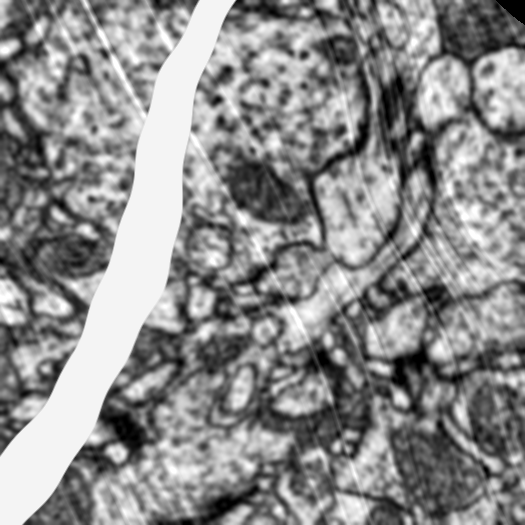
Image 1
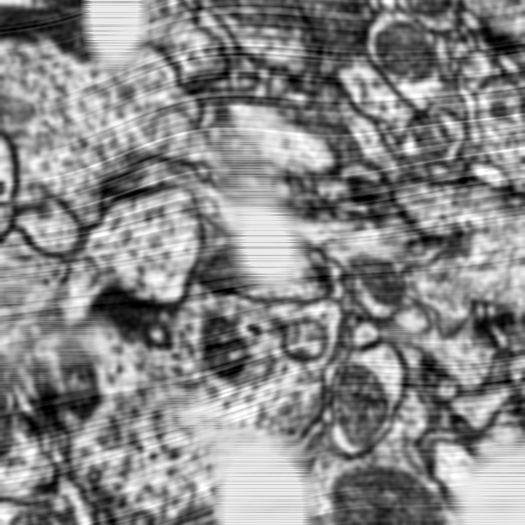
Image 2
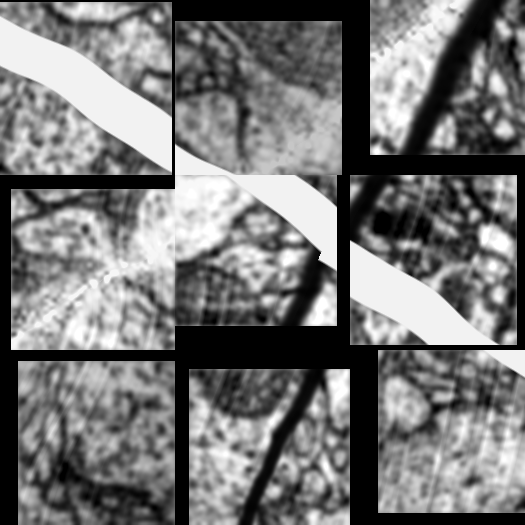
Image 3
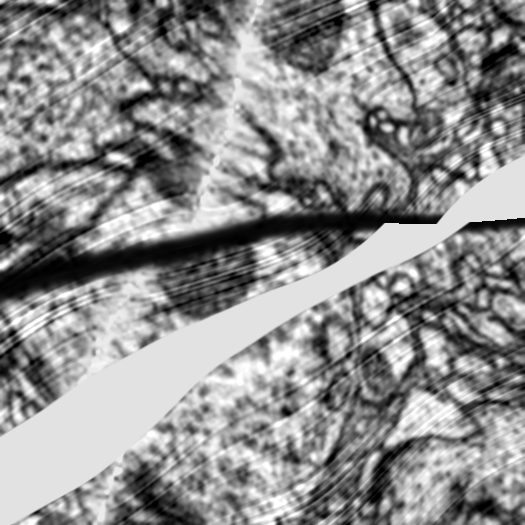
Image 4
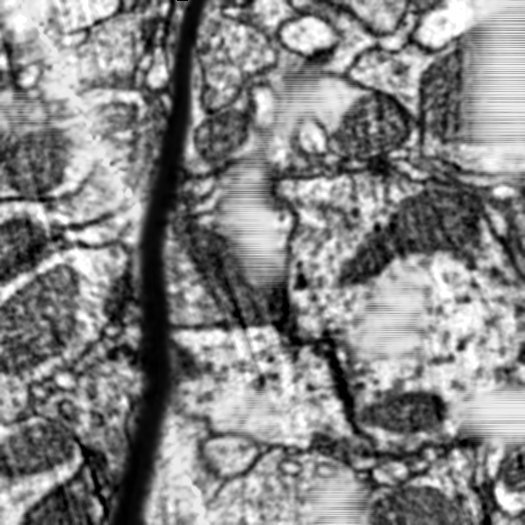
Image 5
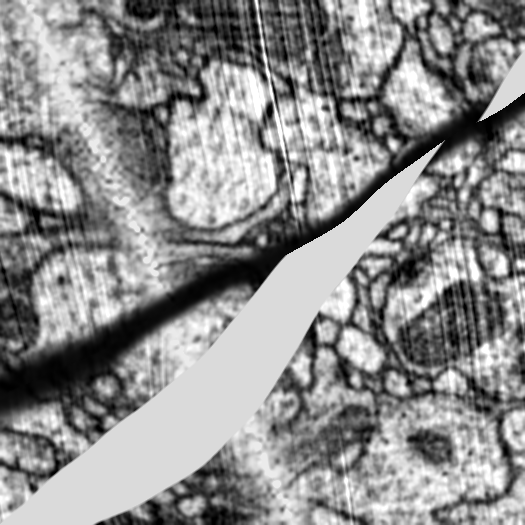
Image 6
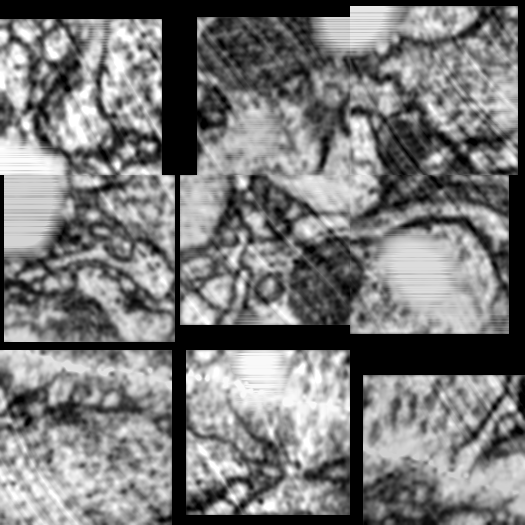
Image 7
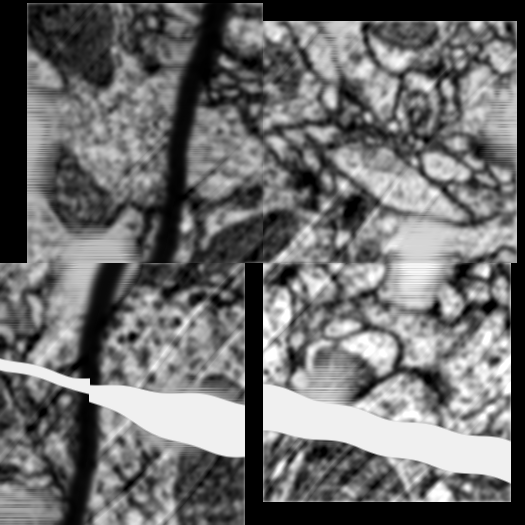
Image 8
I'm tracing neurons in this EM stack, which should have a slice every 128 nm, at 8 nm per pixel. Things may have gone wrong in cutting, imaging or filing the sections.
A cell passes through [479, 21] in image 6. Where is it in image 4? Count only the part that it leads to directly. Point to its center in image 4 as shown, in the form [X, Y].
[469, 18]

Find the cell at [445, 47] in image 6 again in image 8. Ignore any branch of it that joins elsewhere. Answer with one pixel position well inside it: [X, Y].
[504, 55]

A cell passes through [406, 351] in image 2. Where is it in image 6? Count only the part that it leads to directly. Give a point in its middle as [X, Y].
[451, 382]

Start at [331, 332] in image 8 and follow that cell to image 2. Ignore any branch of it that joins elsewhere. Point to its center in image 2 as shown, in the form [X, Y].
[368, 332]

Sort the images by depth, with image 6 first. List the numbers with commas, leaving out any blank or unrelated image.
6, 7, 3, 4, 1, 2, 5, 8

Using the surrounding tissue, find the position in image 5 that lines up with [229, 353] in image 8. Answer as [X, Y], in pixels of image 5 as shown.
[352, 234]

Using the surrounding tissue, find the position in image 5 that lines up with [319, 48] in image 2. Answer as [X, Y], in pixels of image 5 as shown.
[66, 251]

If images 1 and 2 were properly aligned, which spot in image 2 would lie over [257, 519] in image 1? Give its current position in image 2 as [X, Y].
[493, 165]

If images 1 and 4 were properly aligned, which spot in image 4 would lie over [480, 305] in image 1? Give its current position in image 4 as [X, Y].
[147, 53]

